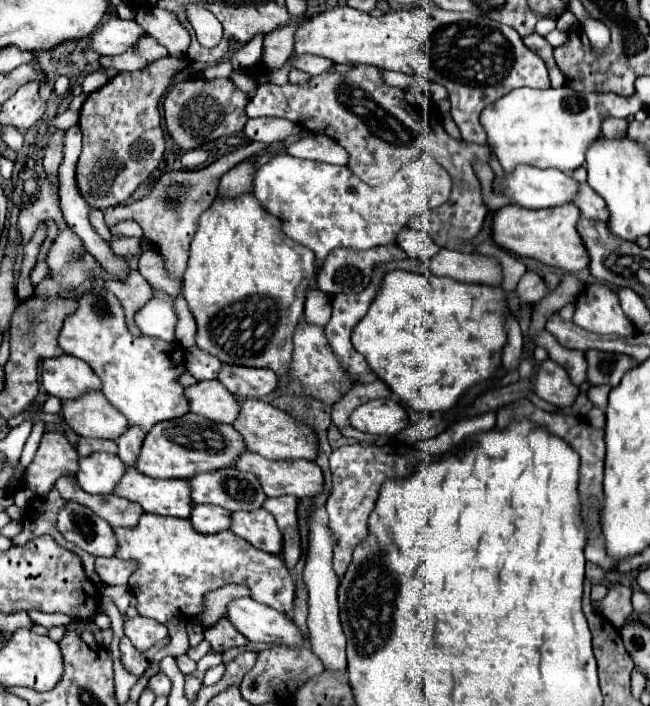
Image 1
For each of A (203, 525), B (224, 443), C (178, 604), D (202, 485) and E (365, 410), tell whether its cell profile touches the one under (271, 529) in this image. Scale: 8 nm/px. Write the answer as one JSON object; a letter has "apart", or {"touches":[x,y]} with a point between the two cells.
{"A":{"touches":[230,520]},"B":"apart","C":{"touches":[251,544]},"D":{"touches":[246,510]},"E":"apart"}

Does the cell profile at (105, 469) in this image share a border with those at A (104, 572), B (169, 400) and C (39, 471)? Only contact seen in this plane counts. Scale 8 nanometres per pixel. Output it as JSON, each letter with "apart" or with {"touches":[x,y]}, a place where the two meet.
{"A":"apart","B":"apart","C":{"touches":[76,464]}}

